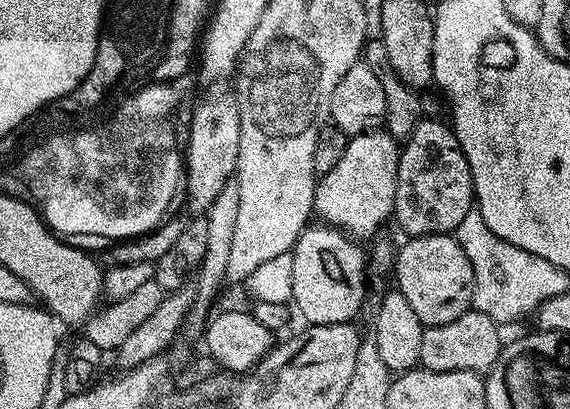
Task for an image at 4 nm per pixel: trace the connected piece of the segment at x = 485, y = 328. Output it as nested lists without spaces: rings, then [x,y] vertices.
[[[474,310],[463,312],[453,322],[445,322],[441,326],[424,327],[421,334],[421,354],[419,363],[434,372],[478,372],[486,374],[497,362],[499,353],[503,351],[504,337],[499,337],[500,325],[496,324],[489,314],[481,314]]]

